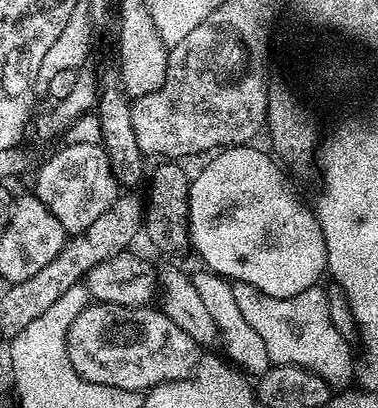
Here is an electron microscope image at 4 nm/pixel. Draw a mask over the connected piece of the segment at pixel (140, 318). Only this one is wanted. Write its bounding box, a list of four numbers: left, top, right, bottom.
[64,302,199,392]

